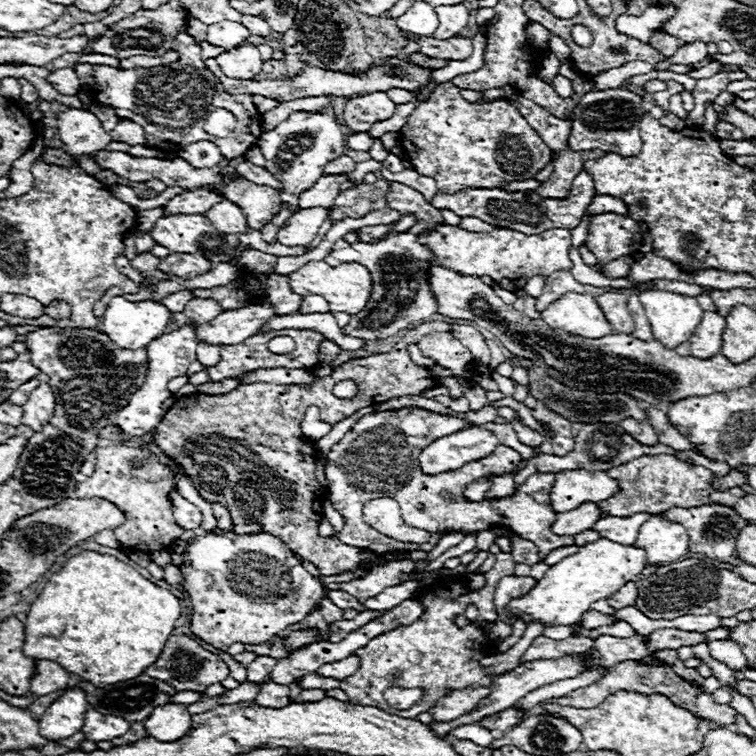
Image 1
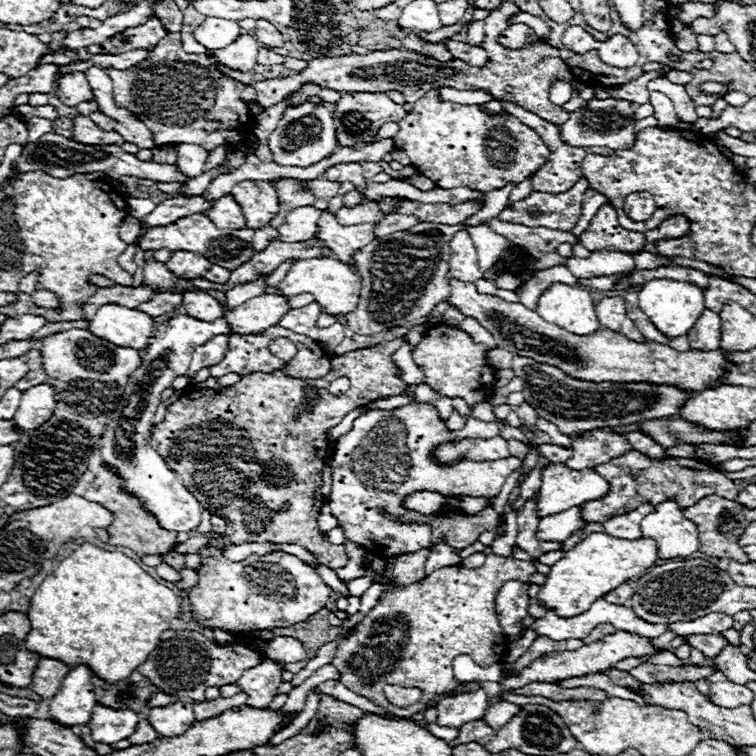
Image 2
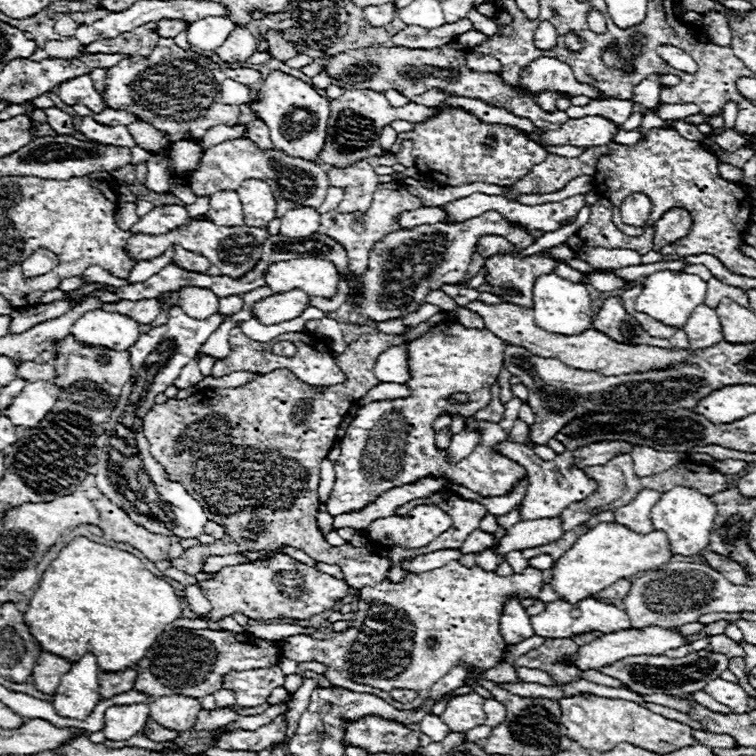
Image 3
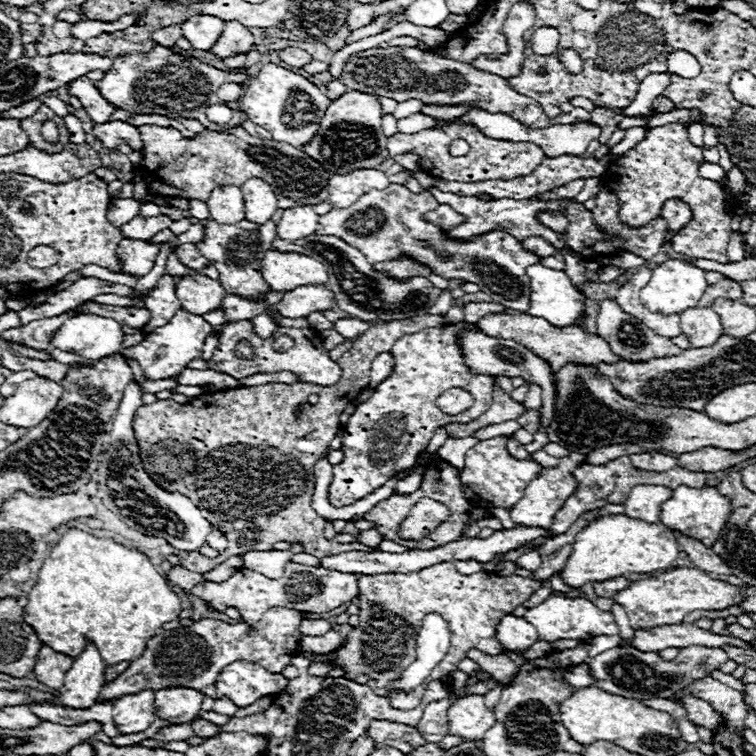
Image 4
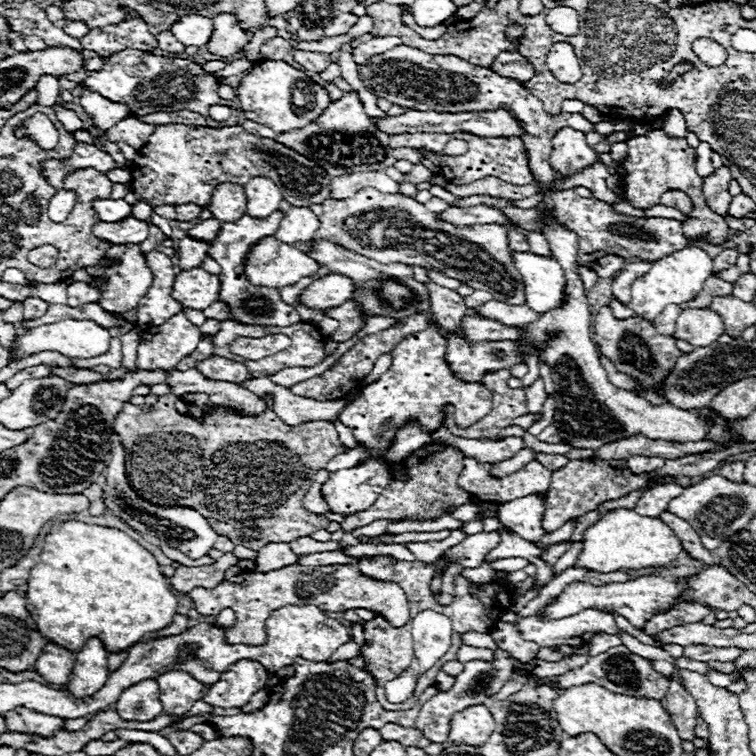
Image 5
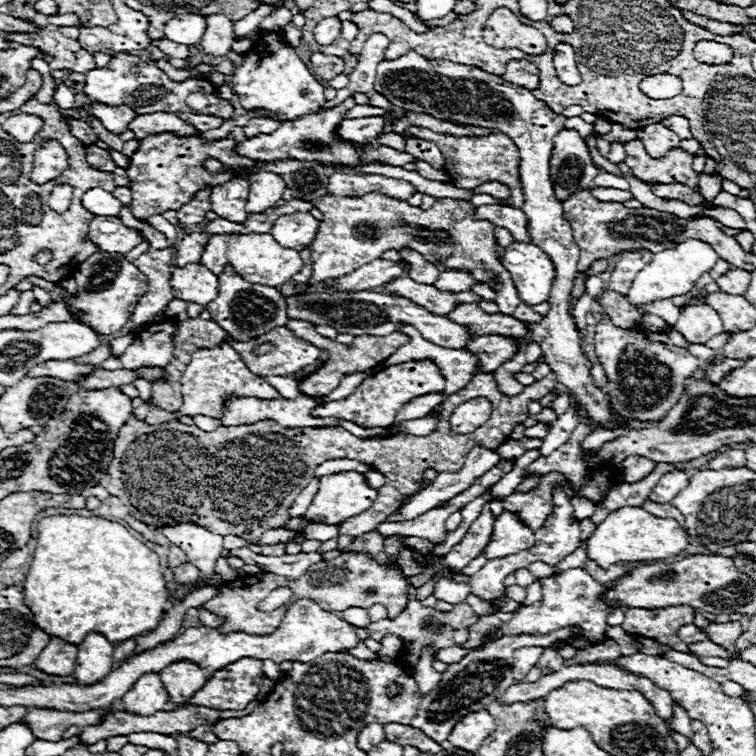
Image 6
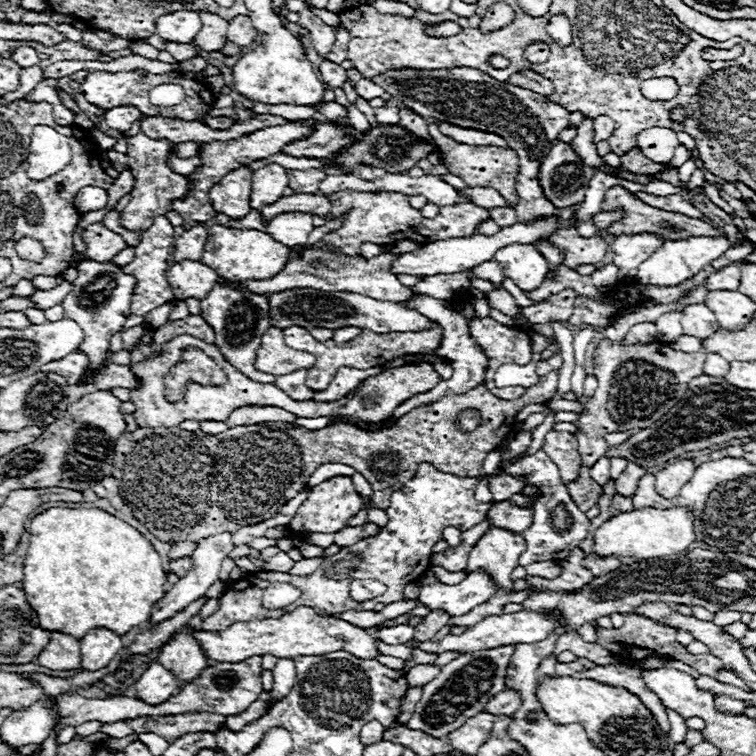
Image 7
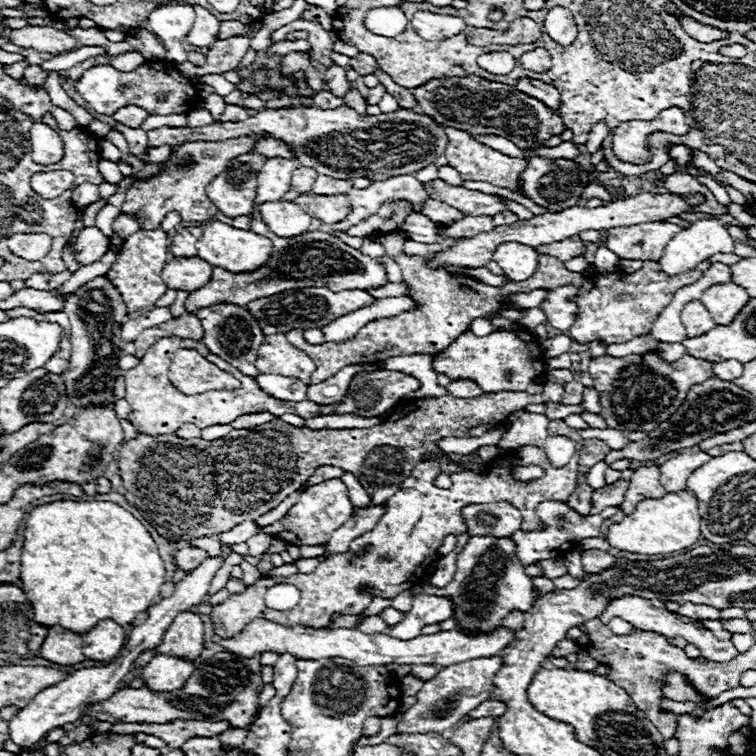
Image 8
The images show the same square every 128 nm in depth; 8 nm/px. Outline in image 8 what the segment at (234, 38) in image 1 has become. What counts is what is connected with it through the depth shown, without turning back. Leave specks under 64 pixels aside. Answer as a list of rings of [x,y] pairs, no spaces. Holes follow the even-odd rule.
[[[176,4],[176,6],[158,6],[148,16],[148,30],[154,32],[166,46],[166,60],[170,60],[174,66],[187,60],[187,51],[182,46],[182,40],[186,32],[190,32],[192,24],[196,20],[194,8],[188,4]]]

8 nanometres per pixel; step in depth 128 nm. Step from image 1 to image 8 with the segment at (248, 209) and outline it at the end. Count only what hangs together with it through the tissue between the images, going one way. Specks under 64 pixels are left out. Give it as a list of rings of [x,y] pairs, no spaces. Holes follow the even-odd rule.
[[[268,158],[258,172],[256,204],[282,200],[284,194],[292,188],[292,172],[298,168],[296,160],[288,158]]]

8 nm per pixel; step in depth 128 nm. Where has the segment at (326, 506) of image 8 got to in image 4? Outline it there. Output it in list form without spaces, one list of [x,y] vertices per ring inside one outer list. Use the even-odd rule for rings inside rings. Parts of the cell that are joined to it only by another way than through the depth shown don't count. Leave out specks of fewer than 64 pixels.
[[[456,326],[426,328],[418,334],[406,334],[392,346],[394,370],[380,382],[372,396],[358,404],[354,414],[344,424],[342,432],[342,464],[334,466],[334,476],[328,488],[330,504],[340,508],[348,506],[364,496],[372,494],[398,470],[412,468],[416,456],[426,448],[438,428],[448,423],[468,423],[492,406],[492,376],[470,374],[464,366],[461,348],[458,348],[454,334],[464,329]],[[450,388],[462,388],[472,394],[474,406],[460,414],[445,414],[436,406],[436,398]]]

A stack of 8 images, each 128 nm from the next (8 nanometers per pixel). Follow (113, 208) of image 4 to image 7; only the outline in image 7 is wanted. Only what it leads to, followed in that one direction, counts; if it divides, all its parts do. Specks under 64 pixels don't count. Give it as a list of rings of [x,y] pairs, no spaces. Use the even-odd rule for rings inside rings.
[[[86,186],[86,188],[80,188],[76,198],[74,198],[74,206],[80,210],[80,212],[90,212],[90,210],[100,210],[106,206],[106,190],[104,188],[98,188],[98,186]]]

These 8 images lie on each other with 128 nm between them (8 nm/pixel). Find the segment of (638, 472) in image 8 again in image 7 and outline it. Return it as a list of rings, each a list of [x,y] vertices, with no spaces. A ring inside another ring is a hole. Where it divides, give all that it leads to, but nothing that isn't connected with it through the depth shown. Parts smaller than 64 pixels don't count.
[[[644,474],[640,480],[638,480],[638,488],[634,492],[634,498],[632,498],[632,506],[634,508],[646,508],[646,506],[656,506],[656,508],[672,508],[672,500],[666,500],[662,498],[656,488],[656,476],[654,474]]]

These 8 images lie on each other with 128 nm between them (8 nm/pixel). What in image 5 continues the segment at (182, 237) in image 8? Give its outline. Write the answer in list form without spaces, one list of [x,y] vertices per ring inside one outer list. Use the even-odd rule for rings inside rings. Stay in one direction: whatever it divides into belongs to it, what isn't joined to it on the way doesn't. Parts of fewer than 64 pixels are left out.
[[[182,238],[178,242],[178,248],[176,248],[176,264],[186,270],[186,268],[196,268],[202,264],[202,260],[206,258],[208,254],[208,248],[210,244],[204,242],[204,240],[196,240],[196,238]]]

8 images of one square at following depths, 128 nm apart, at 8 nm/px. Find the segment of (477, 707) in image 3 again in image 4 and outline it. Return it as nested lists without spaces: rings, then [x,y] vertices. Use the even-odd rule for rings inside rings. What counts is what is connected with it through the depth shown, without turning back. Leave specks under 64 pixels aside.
[[[464,696],[458,704],[450,706],[448,712],[450,730],[448,734],[460,736],[464,740],[482,740],[486,730],[496,722],[494,712],[486,706],[484,696]]]

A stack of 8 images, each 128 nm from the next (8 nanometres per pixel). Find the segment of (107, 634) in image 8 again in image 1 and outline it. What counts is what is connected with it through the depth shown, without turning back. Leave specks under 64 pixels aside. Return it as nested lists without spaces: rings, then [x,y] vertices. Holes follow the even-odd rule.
[[[78,684],[68,686],[62,696],[52,702],[40,716],[40,736],[56,742],[70,738],[72,734],[82,730],[84,714],[88,712],[88,708],[90,702],[86,700],[86,692]]]

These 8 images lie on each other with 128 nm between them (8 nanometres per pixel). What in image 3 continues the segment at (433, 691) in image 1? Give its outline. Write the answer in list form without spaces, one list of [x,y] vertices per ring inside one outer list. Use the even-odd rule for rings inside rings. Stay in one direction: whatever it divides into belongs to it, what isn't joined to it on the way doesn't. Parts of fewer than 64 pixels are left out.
[[[448,562],[442,568],[436,568],[432,572],[424,574],[410,574],[402,582],[380,582],[376,586],[364,586],[360,588],[360,602],[368,606],[368,610],[356,610],[354,614],[354,626],[336,634],[330,640],[314,640],[310,636],[298,634],[288,636],[280,640],[282,644],[282,656],[296,660],[296,662],[320,662],[326,666],[324,676],[330,680],[330,684],[340,688],[350,688],[354,692],[370,692],[386,700],[390,706],[398,710],[412,710],[420,706],[426,700],[426,694],[430,692],[430,686],[438,682],[442,676],[446,676],[458,662],[472,664],[478,668],[492,668],[494,664],[502,662],[506,642],[500,636],[500,614],[504,610],[504,604],[508,598],[516,596],[520,600],[524,598],[538,598],[540,590],[544,586],[542,572],[536,568],[526,568],[522,574],[510,574],[510,576],[498,576],[496,572],[486,572],[478,566],[464,568],[460,562]],[[436,636],[438,648],[432,650],[426,646],[426,638]],[[394,688],[406,688],[416,690],[416,700],[408,704],[394,702],[390,698],[390,692]]]

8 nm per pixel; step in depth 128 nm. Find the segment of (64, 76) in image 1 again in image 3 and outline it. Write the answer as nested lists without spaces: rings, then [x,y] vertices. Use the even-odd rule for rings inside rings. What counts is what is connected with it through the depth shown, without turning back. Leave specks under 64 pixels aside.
[[[88,74],[60,84],[60,98],[68,106],[84,104],[92,110],[92,114],[100,114],[106,108],[100,92],[92,86],[92,80]]]

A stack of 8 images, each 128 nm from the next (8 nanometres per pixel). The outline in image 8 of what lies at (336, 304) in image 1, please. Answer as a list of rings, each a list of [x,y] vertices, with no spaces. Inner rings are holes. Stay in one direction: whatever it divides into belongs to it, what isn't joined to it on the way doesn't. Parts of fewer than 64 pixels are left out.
[[[210,220],[202,226],[202,238],[196,244],[198,256],[218,268],[230,270],[230,272],[250,272],[254,268],[260,268],[272,248],[272,242],[266,236],[260,236],[252,230],[240,230],[234,226],[228,226],[218,220]]]

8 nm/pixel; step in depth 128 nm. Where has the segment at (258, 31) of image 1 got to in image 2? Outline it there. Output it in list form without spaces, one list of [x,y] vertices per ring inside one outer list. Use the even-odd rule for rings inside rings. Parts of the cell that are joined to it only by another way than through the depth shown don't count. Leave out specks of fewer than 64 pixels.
[[[258,20],[258,30],[256,30],[256,38],[270,46],[270,48],[282,48],[284,46],[284,36],[278,32],[276,26],[272,26],[266,20]]]

